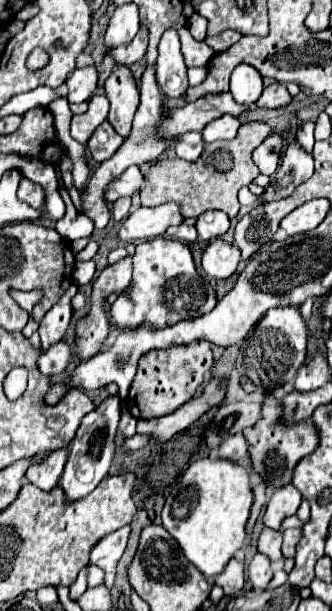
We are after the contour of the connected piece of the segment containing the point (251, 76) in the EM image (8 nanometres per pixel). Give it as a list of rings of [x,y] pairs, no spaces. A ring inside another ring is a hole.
[[[242,63],[234,69],[230,79],[230,91],[236,99],[236,103],[252,105],[262,95],[262,75],[252,65]]]

